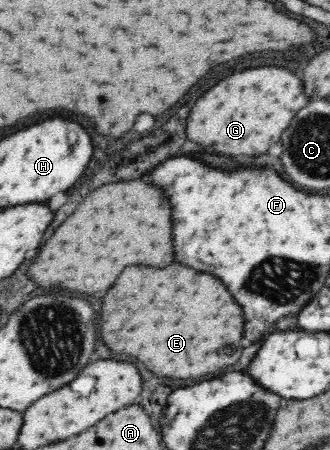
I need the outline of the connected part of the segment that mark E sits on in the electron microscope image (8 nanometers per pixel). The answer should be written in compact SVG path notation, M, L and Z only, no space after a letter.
M171 263L169 267L127 267L117 283L109 289L101 307L101 337L113 351L137 353L141 359L153 365L145 365L159 377L191 379L207 373L215 373L227 365L233 365L241 357L241 337L243 337L243 309L237 301L229 301L231 295L225 291L219 279L211 275L199 275L195 269Z

